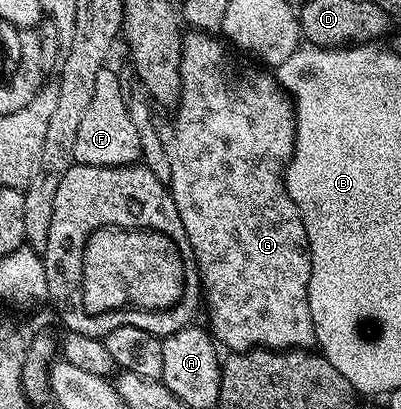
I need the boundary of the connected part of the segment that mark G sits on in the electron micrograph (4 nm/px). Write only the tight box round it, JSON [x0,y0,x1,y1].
[164,30,317,353]

